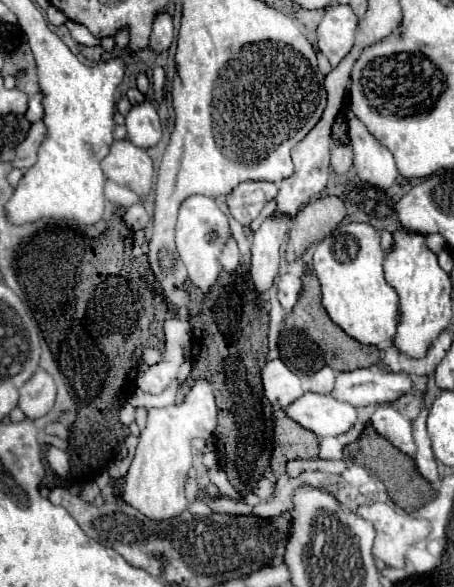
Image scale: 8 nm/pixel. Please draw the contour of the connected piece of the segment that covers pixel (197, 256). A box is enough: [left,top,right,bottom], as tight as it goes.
[175,195,231,293]

